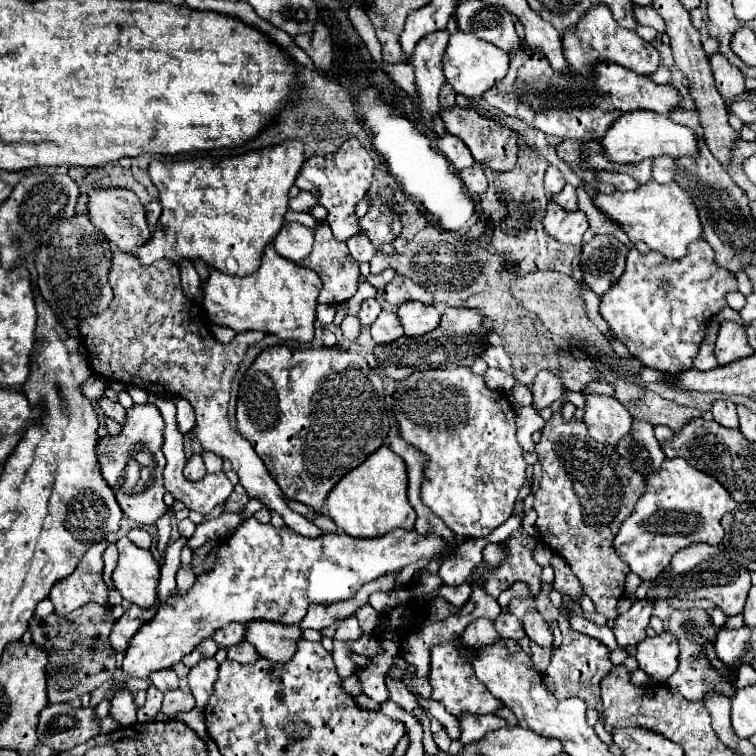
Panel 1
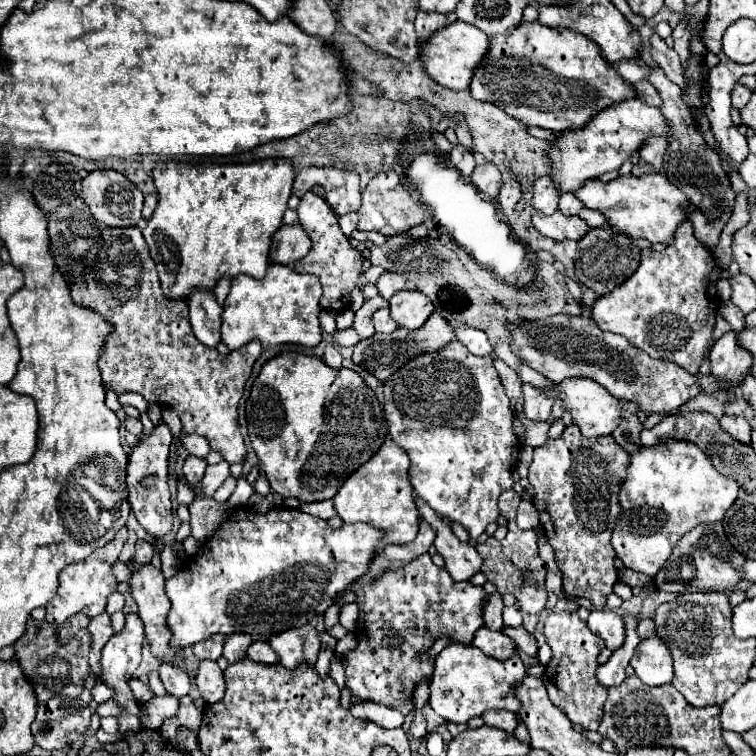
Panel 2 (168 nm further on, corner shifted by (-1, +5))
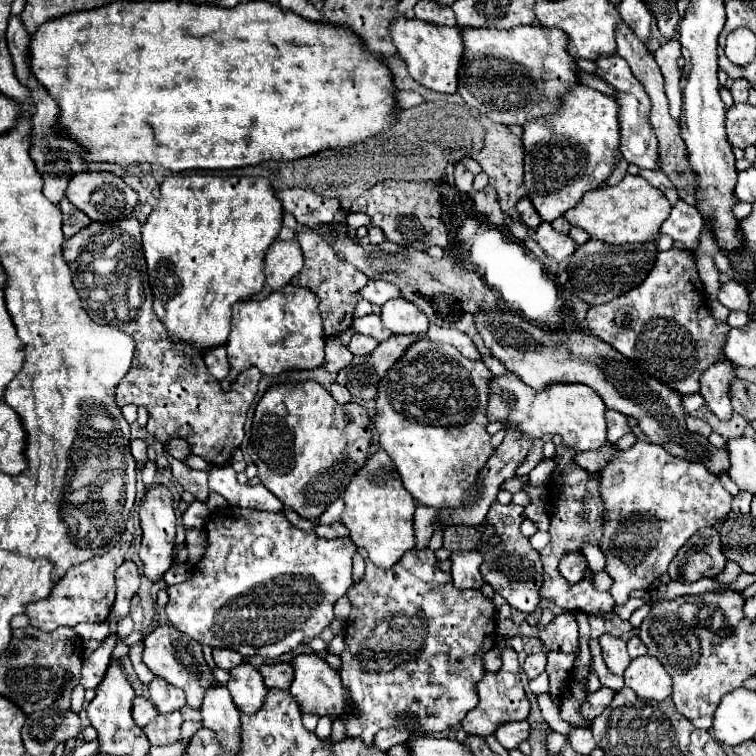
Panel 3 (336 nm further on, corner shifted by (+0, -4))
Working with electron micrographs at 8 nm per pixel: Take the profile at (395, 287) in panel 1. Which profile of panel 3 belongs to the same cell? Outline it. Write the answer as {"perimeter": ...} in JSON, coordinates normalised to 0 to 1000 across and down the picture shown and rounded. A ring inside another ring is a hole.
{"perimeter":[[[488,370],[488,376],[483,376],[483,381],[478,381],[478,392],[480,392],[483,397],[488,397],[491,402],[507,405],[512,397],[525,394],[525,392],[528,392],[528,384],[525,384],[520,376],[515,376],[515,373]]]}

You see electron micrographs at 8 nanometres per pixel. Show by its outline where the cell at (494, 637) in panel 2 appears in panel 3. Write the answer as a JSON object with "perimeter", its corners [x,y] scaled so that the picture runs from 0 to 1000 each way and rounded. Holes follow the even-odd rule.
{"perimeter":[[[652,857],[649,862],[642,865],[642,884],[647,889],[657,889],[663,884],[663,865],[660,865],[657,857]]]}

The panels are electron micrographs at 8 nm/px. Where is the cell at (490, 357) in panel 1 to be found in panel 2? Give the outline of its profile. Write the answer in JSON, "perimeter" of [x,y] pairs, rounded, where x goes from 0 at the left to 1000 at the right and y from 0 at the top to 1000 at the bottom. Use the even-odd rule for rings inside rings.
{"perimeter":[[[606,433],[603,446],[627,470],[638,470],[638,472],[640,470],[653,470],[653,459],[648,456],[648,451],[640,443],[640,438],[632,438],[632,435],[624,435],[624,433]]]}

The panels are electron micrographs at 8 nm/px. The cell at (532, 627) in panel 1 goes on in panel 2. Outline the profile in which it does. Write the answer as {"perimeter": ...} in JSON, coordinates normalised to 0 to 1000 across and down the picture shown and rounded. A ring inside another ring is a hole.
{"perimeter":[[[677,647],[661,655],[661,663],[659,663],[661,681],[672,687],[672,708],[664,716],[656,716],[653,710],[648,710],[640,721],[632,721],[632,729],[638,731],[638,739],[640,739],[635,755],[640,758],[643,769],[656,774],[661,787],[677,784],[688,800],[688,808],[714,813],[725,795],[725,787],[722,787],[725,782],[720,774],[722,771],[722,745],[712,734],[712,702],[690,702],[680,692],[685,665],[688,665],[688,655]]]}

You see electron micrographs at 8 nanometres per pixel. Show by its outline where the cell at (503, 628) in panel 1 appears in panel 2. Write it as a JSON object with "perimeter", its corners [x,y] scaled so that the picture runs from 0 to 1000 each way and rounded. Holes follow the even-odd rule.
{"perimeter":[[[669,827],[669,829],[664,832],[664,837],[669,837],[669,840],[685,853],[685,858],[688,858],[690,864],[696,864],[696,866],[701,866],[701,869],[709,866],[709,861],[712,861],[709,845],[706,845],[706,840],[698,837],[690,827],[685,827],[685,829],[672,829],[672,827]]]}

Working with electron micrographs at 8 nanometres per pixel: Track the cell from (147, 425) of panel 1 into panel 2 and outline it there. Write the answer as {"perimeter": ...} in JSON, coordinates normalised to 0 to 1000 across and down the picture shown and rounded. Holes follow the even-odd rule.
{"perimeter":[[[212,560],[201,567],[198,575],[185,575],[185,583],[169,599],[167,639],[169,639],[169,665],[183,692],[204,713],[220,708],[228,700],[228,665],[222,649],[222,589],[228,573],[220,560]]]}

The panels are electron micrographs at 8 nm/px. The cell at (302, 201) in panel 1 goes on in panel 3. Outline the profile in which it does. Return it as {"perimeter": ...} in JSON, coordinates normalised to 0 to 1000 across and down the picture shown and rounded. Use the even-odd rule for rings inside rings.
{"perimeter":[[[401,299],[393,307],[393,320],[398,325],[401,341],[403,341],[403,352],[401,357],[388,365],[385,376],[388,378],[401,378],[409,381],[425,399],[422,399],[422,410],[427,418],[427,431],[430,431],[430,444],[448,444],[451,439],[456,439],[459,434],[464,434],[467,429],[467,410],[472,405],[472,399],[478,397],[475,384],[485,376],[485,365],[478,362],[467,349],[451,344],[451,339],[446,339],[438,325],[411,302]]]}

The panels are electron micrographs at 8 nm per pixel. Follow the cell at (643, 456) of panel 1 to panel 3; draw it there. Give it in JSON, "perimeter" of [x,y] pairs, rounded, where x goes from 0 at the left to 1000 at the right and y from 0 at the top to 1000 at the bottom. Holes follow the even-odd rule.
{"perimeter":[[[803,542],[800,545],[800,556],[803,556],[803,582],[806,585],[816,585],[821,577],[827,577],[832,571],[829,553],[821,545]]]}

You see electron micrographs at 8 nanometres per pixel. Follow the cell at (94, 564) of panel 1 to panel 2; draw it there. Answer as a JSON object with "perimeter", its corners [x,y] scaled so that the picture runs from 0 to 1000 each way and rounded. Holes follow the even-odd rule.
{"perimeter":[[[161,697],[148,716],[143,716],[138,724],[127,726],[122,734],[116,734],[111,742],[95,745],[93,750],[87,750],[87,755],[82,755],[79,761],[79,776],[77,776],[77,787],[74,792],[61,803],[61,821],[63,824],[85,824],[90,816],[101,813],[101,811],[114,811],[116,816],[127,816],[132,811],[138,811],[140,806],[140,792],[143,787],[153,779],[153,766],[146,761],[146,750],[148,745],[156,739],[161,721],[167,716],[167,697]]]}

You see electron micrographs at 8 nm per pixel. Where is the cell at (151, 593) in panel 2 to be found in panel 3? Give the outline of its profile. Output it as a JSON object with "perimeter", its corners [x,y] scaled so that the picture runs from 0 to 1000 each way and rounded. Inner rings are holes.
{"perimeter":[[[210,828],[189,849],[192,849],[189,876],[194,878],[194,884],[205,894],[239,910],[247,918],[247,934],[253,934],[255,939],[263,939],[271,913],[276,913],[279,907],[290,907],[290,902],[282,894],[282,886],[274,881],[274,876],[269,870],[266,852],[261,852],[258,847],[253,847],[242,836],[234,836],[229,828]]]}

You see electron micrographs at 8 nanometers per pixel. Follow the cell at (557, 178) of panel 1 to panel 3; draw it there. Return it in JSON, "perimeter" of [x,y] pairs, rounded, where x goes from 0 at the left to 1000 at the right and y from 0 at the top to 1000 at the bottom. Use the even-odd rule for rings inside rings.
{"perimeter":[[[689,262],[689,265],[684,267],[684,280],[687,280],[687,286],[689,286],[689,294],[692,294],[697,302],[705,302],[705,304],[708,304],[708,302],[713,299],[716,288],[710,286],[705,270],[702,270],[697,262]]]}

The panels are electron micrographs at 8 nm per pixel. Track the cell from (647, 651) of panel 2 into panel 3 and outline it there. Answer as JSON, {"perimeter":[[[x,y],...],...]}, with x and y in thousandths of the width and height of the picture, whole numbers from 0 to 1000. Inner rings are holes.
{"perimeter":[[[845,868],[835,873],[827,886],[827,907],[832,907],[843,921],[880,926],[888,921],[888,897],[864,868]]]}

